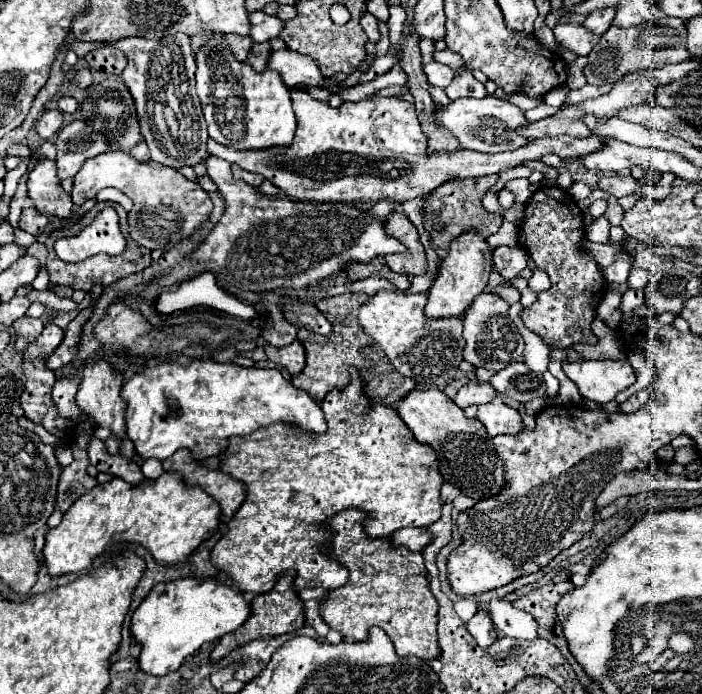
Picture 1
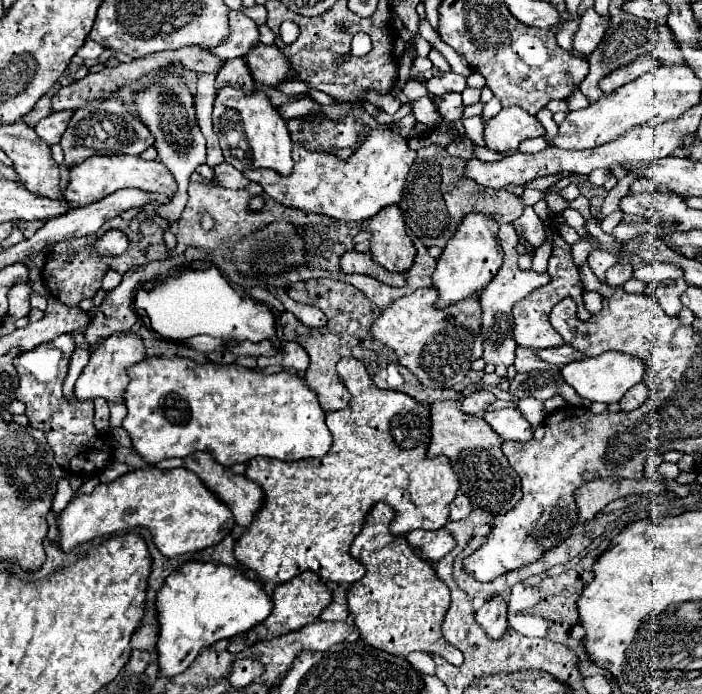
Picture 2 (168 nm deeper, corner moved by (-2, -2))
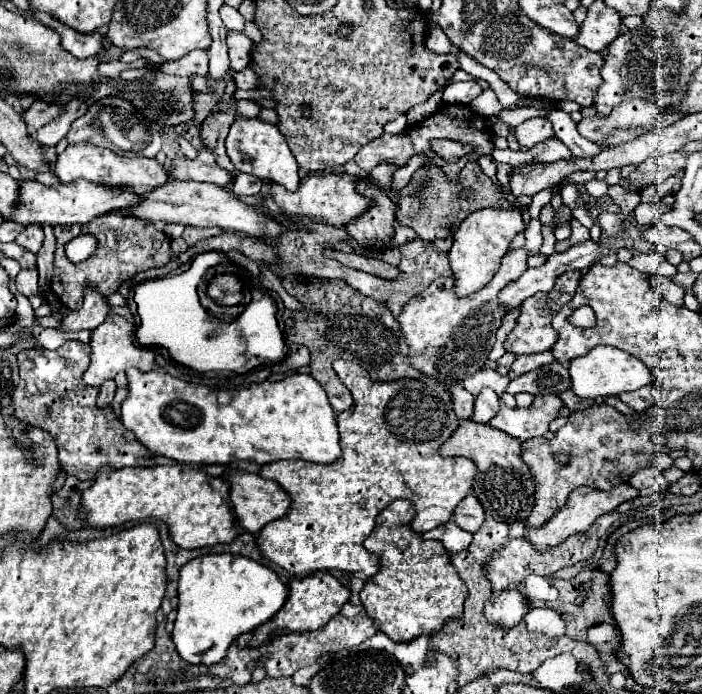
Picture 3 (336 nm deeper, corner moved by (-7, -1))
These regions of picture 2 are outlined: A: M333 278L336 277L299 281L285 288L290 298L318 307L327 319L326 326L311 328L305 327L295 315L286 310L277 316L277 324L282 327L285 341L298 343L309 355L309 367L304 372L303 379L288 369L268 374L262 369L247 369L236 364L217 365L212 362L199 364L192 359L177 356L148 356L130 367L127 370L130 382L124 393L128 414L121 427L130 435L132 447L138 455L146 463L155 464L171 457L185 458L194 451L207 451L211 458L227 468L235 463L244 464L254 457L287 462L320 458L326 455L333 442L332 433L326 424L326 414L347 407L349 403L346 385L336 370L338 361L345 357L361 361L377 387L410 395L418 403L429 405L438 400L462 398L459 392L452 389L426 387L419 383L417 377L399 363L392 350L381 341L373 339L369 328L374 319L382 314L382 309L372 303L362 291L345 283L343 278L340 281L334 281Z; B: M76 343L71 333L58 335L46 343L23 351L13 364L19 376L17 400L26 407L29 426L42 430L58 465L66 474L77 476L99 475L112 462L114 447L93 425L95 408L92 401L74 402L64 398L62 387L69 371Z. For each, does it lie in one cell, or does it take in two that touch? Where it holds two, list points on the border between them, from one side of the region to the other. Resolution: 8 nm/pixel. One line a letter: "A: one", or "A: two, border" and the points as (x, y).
A: two, border (304, 378), (304, 383), (315, 394), (319, 406), (325, 414)
B: one

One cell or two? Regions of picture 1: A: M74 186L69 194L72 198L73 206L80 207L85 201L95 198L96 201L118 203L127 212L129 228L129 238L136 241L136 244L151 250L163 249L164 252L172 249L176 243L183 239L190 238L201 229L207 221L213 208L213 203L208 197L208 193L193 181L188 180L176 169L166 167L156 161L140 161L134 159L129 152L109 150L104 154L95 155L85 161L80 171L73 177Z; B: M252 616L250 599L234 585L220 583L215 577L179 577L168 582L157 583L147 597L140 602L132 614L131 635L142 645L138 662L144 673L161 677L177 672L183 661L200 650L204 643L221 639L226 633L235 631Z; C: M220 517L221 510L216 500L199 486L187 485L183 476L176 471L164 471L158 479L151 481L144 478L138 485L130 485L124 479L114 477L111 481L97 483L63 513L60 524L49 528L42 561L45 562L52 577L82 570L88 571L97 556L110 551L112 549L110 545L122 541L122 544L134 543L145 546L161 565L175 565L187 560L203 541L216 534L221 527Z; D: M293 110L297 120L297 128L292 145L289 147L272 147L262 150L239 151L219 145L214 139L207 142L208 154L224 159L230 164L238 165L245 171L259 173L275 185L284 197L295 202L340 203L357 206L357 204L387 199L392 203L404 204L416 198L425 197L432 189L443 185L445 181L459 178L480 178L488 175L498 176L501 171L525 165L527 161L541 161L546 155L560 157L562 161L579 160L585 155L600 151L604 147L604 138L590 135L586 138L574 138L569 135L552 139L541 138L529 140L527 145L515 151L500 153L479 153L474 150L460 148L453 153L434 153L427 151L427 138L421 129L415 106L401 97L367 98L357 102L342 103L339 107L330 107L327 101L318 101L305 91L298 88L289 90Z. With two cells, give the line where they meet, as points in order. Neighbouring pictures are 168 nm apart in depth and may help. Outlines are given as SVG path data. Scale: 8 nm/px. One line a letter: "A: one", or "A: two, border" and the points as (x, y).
A: two, border (95, 197), (105, 186), (118, 188), (132, 202), (132, 208), (128, 214)
B: one
C: one
D: one

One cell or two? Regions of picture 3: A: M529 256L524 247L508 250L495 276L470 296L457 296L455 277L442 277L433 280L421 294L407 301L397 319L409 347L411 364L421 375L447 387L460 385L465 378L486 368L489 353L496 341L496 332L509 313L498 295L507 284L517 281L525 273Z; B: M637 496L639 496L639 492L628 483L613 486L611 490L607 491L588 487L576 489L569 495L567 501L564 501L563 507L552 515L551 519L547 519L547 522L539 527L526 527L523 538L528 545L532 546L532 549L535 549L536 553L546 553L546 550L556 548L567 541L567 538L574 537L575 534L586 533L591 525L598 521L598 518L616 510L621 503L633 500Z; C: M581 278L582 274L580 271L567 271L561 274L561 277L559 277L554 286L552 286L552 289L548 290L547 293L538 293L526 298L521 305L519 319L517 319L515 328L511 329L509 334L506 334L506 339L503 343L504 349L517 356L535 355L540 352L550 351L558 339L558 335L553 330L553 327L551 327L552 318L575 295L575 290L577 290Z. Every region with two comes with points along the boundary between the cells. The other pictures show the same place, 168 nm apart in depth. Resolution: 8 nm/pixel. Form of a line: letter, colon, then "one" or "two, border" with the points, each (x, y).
A: one
B: one
C: one

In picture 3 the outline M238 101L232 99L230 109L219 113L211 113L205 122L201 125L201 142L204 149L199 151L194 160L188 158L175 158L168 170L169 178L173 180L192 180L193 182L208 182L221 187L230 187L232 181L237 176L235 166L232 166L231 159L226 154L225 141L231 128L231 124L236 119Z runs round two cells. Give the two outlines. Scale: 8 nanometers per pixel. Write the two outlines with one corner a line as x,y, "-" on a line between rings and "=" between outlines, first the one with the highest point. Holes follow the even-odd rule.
232,99
230,109
219,113
211,113
201,125
201,142
204,149
211,152
217,161
217,165
228,172
228,177
234,181
237,176
235,166
232,166
231,159
226,154
225,141
231,128
231,124
236,119
238,101
=
201,149
194,160
175,158
172,163
168,175
173,180
208,182
228,188
232,183
228,172
217,165
214,156
207,149

